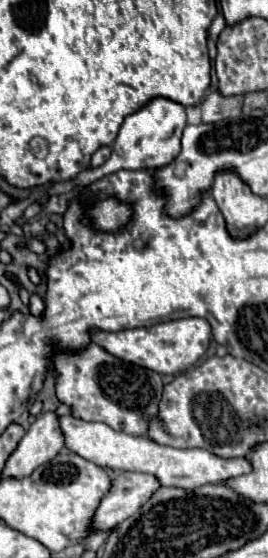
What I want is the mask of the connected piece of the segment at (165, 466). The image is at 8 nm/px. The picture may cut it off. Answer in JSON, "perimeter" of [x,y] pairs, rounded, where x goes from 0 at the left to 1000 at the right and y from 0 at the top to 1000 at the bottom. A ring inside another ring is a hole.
{"perimeter":[[[224,747],[224,762],[246,783],[246,801],[291,812],[373,837],[433,841],[433,844],[515,844],[560,848],[590,858],[597,869],[619,873],[672,873],[672,876],[731,876],[784,866],[836,866],[858,855],[888,855],[933,848],[933,830],[903,823],[821,823],[769,805],[649,805],[619,797],[590,797],[552,783],[478,780],[463,772],[425,772],[396,758],[336,758],[306,751]]]}

